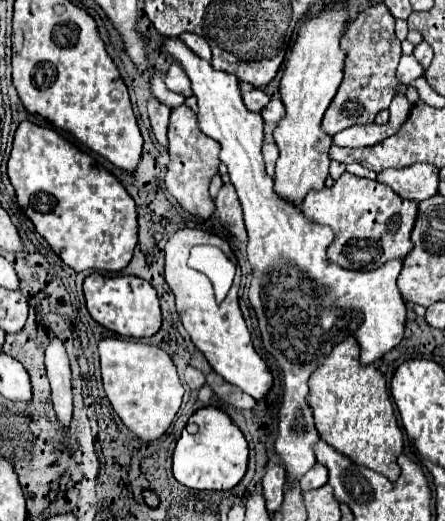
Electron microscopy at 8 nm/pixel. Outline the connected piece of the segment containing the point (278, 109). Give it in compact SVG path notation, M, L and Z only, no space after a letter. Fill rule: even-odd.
M272 99L264 109L262 109L262 117L264 117L264 121L266 121L266 125L276 125L282 117L284 117L284 105L282 105L282 101L280 99Z

